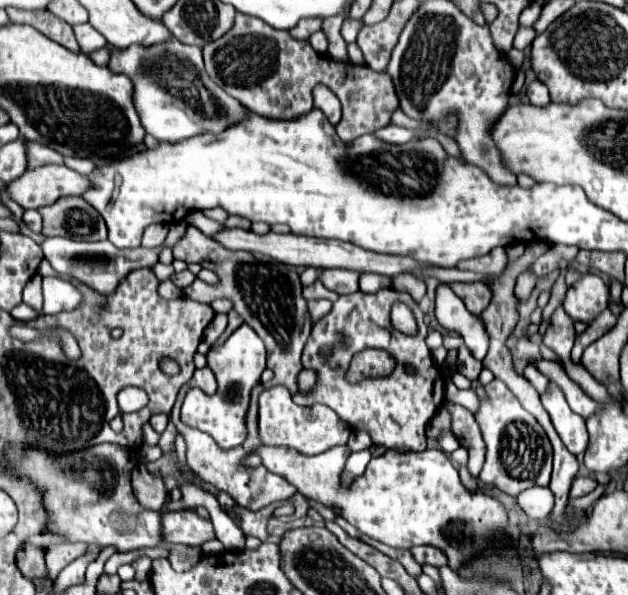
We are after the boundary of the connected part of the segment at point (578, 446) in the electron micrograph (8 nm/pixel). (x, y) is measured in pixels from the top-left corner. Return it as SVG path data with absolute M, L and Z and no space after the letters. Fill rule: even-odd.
M551 381L547 393L541 395L541 403L545 407L545 411L549 413L555 431L559 433L563 445L573 453L585 453L585 447L589 443L589 433L585 427L585 419L577 413L573 413L565 401L563 391Z

